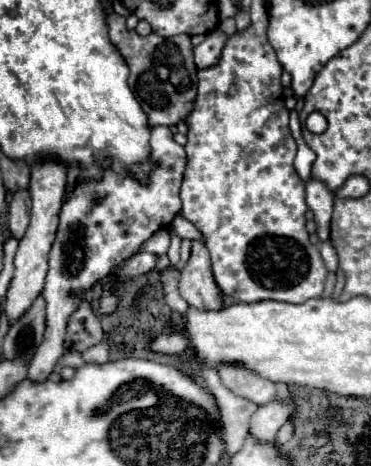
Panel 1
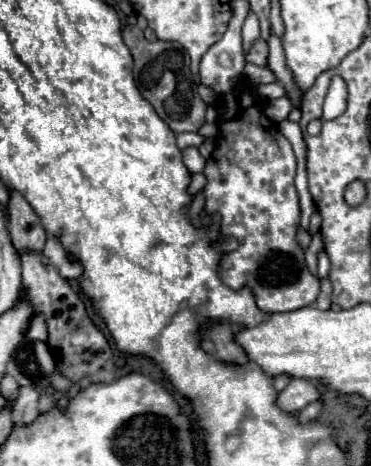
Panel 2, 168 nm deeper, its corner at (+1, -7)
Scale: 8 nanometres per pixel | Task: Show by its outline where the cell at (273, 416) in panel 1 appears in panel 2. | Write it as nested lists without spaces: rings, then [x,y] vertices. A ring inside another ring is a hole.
[[[290,380],[290,384],[278,394],[276,404],[280,406],[280,410],[284,412],[300,412],[302,408],[306,408],[310,402],[318,400],[318,390],[312,382],[308,380]]]

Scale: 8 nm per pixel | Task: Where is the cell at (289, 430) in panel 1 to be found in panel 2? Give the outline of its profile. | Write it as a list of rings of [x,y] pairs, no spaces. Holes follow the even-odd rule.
[[[309,404],[306,408],[298,414],[298,419],[301,423],[307,423],[313,420],[316,420],[321,411],[322,411],[322,404]]]

